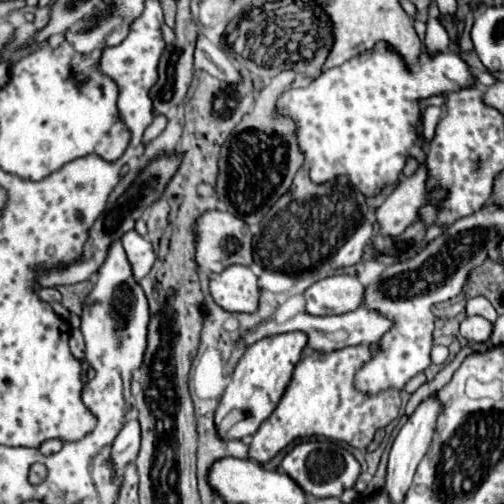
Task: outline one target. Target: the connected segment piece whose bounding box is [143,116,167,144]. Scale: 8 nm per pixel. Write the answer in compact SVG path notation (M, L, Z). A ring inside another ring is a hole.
M157 116L157 118L153 120L153 124L145 130L145 134L143 134L143 144L149 144L153 138L157 138L157 136L165 130L165 126L167 126L167 118L165 118L165 116Z

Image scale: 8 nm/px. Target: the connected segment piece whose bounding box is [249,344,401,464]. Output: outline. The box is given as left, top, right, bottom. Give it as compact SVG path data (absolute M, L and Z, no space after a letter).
M365 344L333 352L305 354L297 364L293 380L287 386L287 392L283 394L279 406L255 432L249 446L249 456L263 464L271 460L279 450L283 450L289 442L305 436L325 436L365 450L373 440L373 434L397 418L401 406L399 390L395 388L389 388L375 396L363 394L355 388L355 372L369 360L371 350Z

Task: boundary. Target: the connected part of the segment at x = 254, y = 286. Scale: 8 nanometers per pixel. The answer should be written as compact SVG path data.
M231 266L211 276L211 294L227 312L255 312L259 306L257 276L247 266Z

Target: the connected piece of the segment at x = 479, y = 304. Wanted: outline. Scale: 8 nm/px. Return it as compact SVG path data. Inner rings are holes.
M483 296L469 298L467 304L465 304L465 314L467 314L467 316L483 316L483 318L489 320L489 322L495 322L495 320L497 320L495 308L493 308L493 306L489 304L489 300L483 298Z

